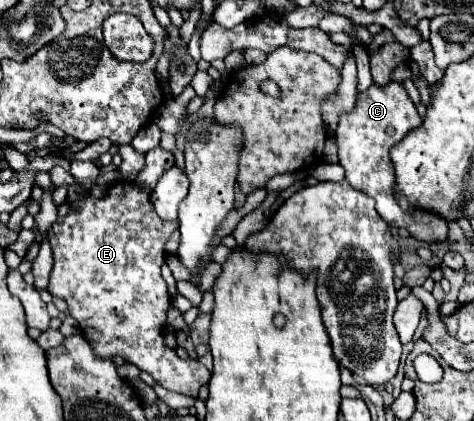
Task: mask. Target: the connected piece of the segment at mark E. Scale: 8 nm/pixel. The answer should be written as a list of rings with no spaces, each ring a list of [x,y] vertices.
[[[123,180],[111,184],[101,198],[85,194],[83,198],[69,202],[69,214],[63,220],[57,218],[47,230],[47,242],[53,250],[53,270],[47,292],[67,302],[69,314],[77,320],[81,332],[87,336],[95,356],[103,360],[121,356],[125,362],[131,362],[139,370],[151,374],[155,382],[163,388],[197,398],[199,388],[209,382],[211,372],[199,360],[179,358],[175,350],[165,344],[163,338],[171,298],[167,292],[167,284],[161,276],[161,266],[165,264],[167,256],[165,242],[175,232],[175,228],[179,228],[179,222],[161,220],[157,212],[153,212],[149,196],[151,188],[141,188],[141,184]]]

